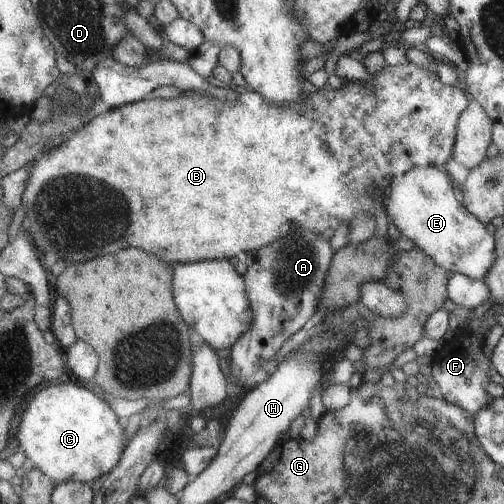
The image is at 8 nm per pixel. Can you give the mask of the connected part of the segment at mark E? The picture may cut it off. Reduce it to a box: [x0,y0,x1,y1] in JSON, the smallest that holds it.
[386,167,497,280]

